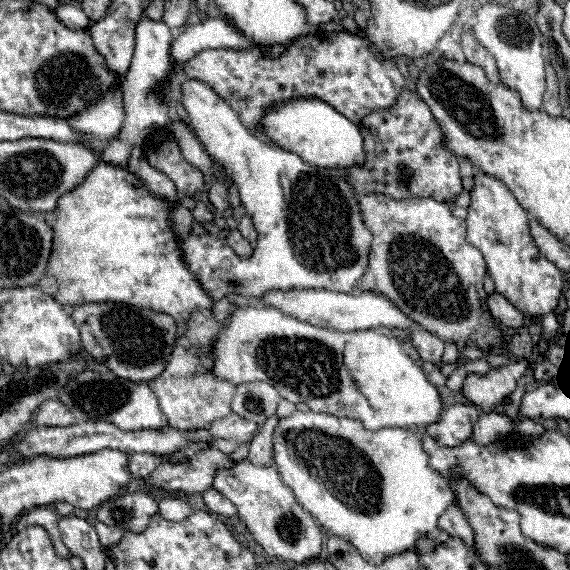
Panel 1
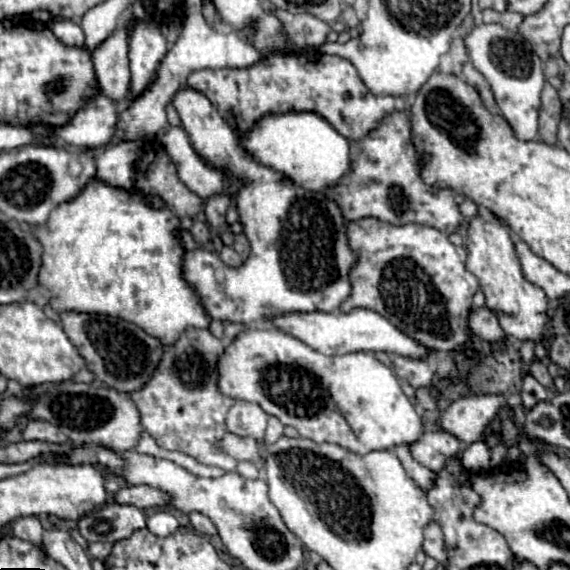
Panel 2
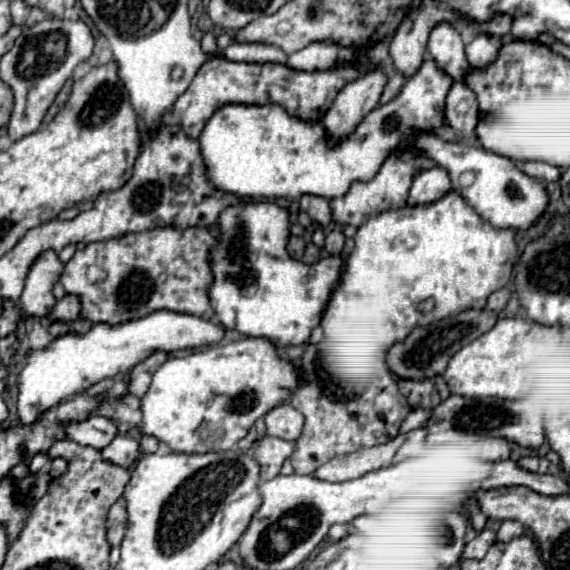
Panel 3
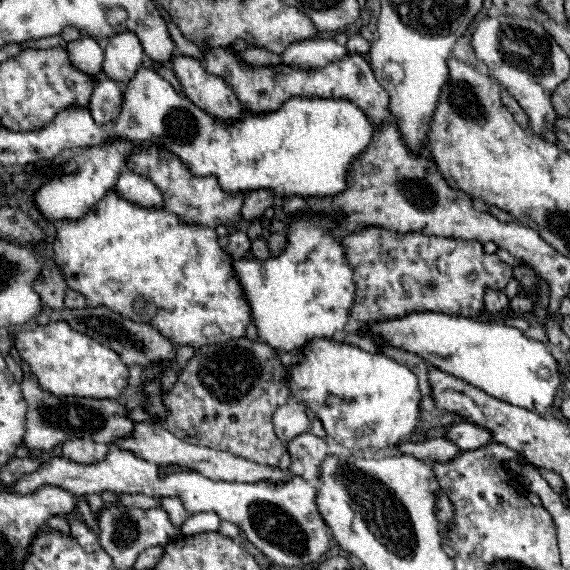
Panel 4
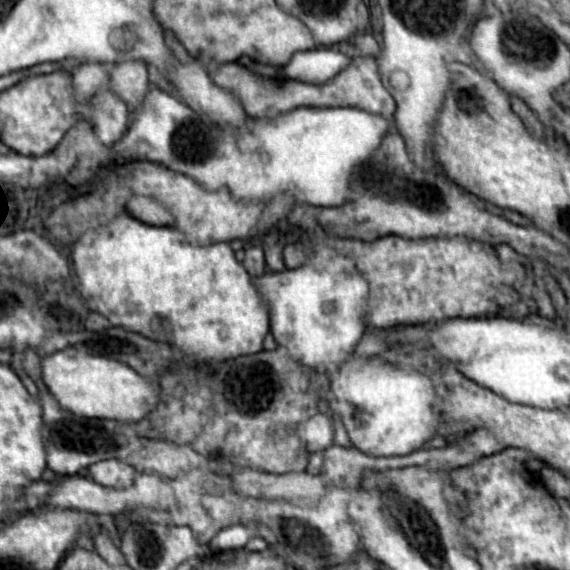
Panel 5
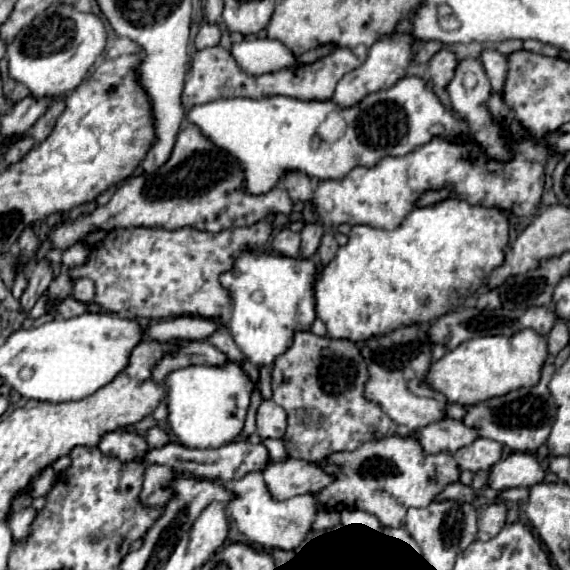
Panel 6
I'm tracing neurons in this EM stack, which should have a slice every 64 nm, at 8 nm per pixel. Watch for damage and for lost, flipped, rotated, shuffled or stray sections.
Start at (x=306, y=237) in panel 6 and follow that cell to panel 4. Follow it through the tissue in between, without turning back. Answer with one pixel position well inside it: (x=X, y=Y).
(x=260, y=249)

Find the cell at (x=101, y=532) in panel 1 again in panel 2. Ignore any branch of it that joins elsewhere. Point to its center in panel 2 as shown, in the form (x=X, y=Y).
(x=98, y=550)

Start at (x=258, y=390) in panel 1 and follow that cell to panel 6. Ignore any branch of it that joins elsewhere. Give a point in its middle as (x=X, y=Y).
(x=271, y=423)

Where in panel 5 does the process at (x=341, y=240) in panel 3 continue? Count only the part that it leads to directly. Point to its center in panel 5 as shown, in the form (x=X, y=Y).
(x=254, y=257)

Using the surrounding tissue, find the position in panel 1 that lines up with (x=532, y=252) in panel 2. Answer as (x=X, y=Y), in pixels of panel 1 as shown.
(x=539, y=224)

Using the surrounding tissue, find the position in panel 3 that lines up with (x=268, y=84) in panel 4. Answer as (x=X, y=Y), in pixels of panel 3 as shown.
(x=301, y=84)

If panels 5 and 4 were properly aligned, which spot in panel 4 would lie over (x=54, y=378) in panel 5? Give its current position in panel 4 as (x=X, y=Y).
(x=34, y=354)

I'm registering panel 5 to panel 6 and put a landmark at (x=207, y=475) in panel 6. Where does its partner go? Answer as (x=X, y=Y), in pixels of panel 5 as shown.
(x=387, y=483)

